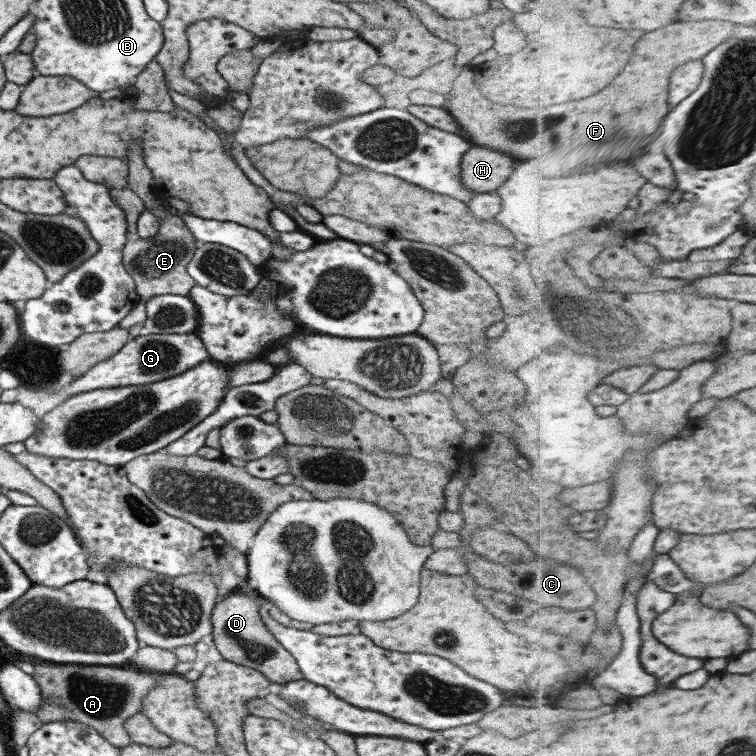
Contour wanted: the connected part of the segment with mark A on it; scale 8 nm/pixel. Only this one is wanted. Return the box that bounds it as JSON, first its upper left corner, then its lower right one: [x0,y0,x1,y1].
[31,665,157,749]

